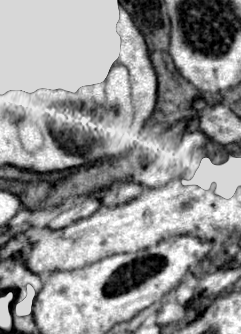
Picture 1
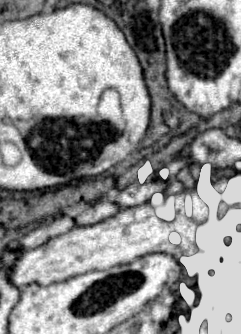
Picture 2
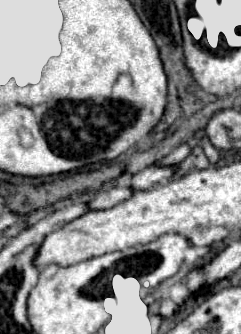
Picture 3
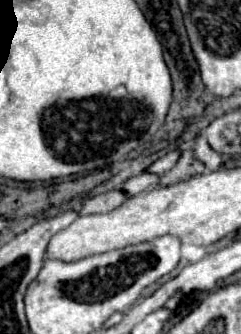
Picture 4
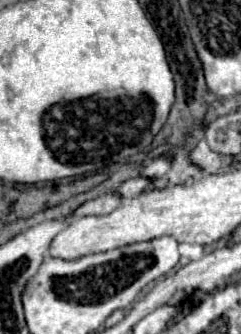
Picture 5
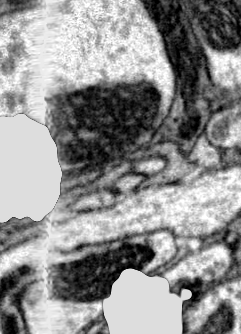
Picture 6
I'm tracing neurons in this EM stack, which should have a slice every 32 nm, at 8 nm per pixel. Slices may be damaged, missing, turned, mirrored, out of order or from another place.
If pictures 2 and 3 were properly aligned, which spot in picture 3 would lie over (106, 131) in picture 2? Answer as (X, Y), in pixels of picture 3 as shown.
(121, 112)

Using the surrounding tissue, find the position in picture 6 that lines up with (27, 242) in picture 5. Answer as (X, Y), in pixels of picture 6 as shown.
(30, 249)

